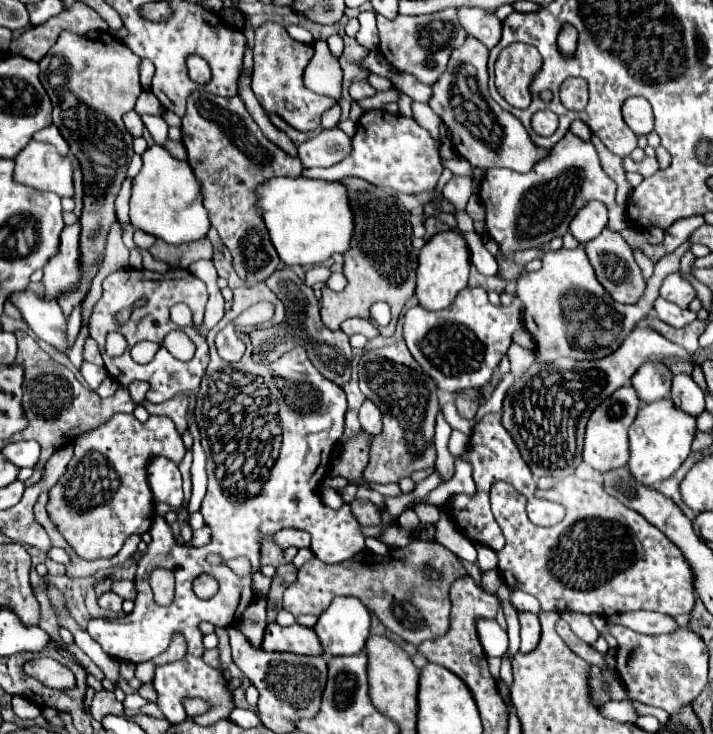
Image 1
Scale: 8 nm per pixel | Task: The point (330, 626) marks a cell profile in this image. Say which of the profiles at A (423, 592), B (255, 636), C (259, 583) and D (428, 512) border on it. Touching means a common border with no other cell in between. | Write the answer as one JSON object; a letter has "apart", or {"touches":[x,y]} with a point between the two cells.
{"A":{"touches":[348,596]},"B":"apart","C":"apart","D":"apart"}

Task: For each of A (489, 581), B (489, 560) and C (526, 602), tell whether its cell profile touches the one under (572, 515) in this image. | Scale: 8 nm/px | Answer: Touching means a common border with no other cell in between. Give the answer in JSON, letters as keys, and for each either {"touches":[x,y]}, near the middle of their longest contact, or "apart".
{"A":{"touches":[502,574]},"B":{"touches":[497,559]},"C":{"touches":[530,594]}}

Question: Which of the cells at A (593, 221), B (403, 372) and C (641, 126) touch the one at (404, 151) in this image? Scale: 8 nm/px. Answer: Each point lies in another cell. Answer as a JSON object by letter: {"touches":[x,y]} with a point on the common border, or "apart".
{"A":"apart","B":"apart","C":"apart"}

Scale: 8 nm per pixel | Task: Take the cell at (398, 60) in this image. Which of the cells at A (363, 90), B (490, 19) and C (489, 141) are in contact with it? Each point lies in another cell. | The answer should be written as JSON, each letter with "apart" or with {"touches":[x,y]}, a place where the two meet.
{"A":"apart","B":{"touches":[461,23]},"C":{"touches":[448,61]}}

